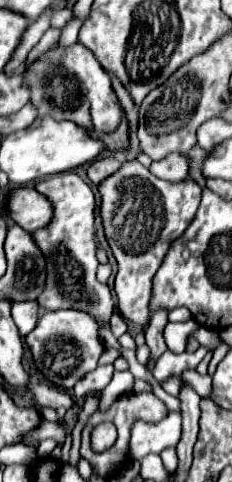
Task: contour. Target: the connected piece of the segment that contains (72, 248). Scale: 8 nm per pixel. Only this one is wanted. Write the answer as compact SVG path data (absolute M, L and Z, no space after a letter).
M52 175L36 183L36 191L42 193L54 207L54 219L44 229L32 233L36 245L46 257L48 283L46 291L38 297L40 307L58 309L78 309L92 317L102 317L110 321L112 297L108 285L96 281L96 229L94 229L94 193L78 175Z

